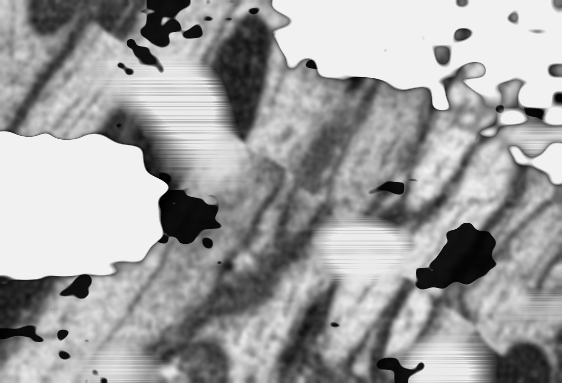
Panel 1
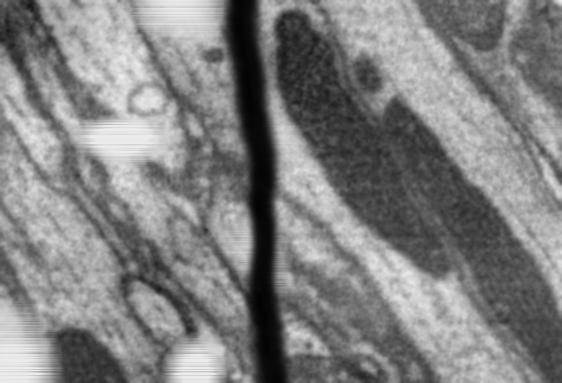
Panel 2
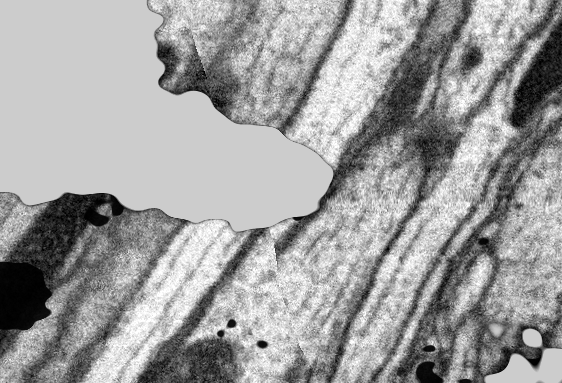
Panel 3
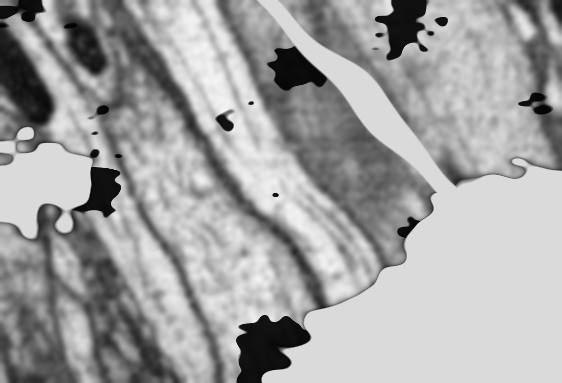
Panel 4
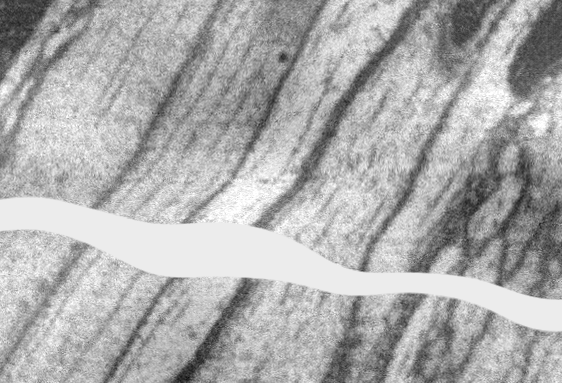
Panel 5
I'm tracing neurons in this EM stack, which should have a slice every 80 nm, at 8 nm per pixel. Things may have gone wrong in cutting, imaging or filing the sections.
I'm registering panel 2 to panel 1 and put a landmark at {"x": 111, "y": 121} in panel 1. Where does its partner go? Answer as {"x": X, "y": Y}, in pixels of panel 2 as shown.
{"x": 417, "y": 135}

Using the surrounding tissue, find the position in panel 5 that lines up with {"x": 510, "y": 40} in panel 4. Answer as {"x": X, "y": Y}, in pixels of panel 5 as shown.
{"x": 83, "y": 44}

